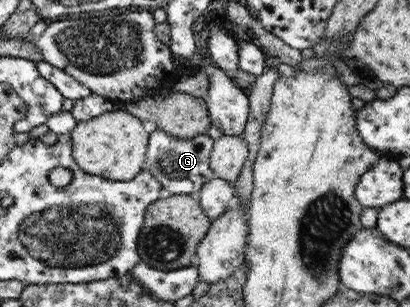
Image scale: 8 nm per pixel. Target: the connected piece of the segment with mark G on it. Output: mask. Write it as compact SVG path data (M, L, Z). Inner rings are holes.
M154 130L149 134L149 146L145 154L145 168L161 182L170 194L197 194L202 185L214 179L217 174L210 166L210 153L214 140L208 134L200 134L195 138L174 138L162 130Z

